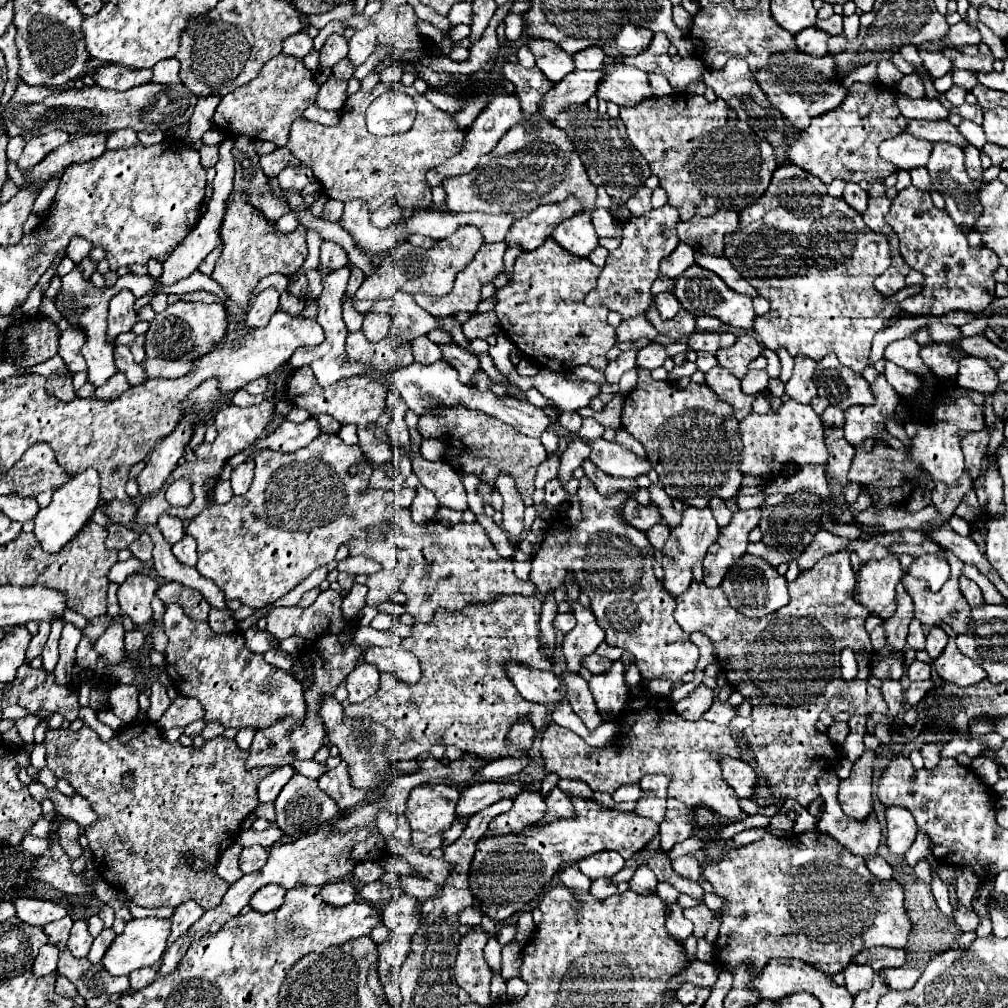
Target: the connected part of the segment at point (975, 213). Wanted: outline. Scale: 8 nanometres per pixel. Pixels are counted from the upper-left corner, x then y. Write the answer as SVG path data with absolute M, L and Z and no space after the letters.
M936 143L926 169L928 169L930 177L932 177L932 185L944 197L946 211L954 219L954 223L962 225L962 227L968 227L968 229L974 229L976 227L976 219L980 217L980 211L982 211L980 199L978 199L978 189L980 187L974 185L972 179L966 173L964 151L960 147L952 147L950 143Z

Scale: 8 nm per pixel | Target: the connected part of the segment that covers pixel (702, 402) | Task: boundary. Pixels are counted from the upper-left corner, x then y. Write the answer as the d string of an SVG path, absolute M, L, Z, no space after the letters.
M638 368L636 389L626 397L622 407L622 427L634 435L646 449L646 455L660 477L664 491L670 497L680 499L684 505L706 507L712 497L728 501L740 489L742 475L738 471L742 441L738 433L738 419L728 403L720 401L716 393L706 385L690 383L690 389L658 389L660 385L651 377L651 372Z

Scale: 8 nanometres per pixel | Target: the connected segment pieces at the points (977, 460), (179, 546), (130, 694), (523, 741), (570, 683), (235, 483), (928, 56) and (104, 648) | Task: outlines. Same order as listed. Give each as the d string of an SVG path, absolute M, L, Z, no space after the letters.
M988 429L976 431L976 433L968 433L962 439L962 451L966 455L966 473L972 479L980 477L980 469L982 469L982 459L988 453Z
M186 535L182 541L178 541L172 547L172 551L174 551L174 555L176 555L176 559L180 563L190 565L190 567L196 565L196 559L198 559L198 555L196 555L196 541L190 535Z
M114 685L110 689L110 707L112 711L124 721L124 723L130 723L136 719L140 707L138 707L138 695L136 695L136 687L132 685Z
M522 719L520 723L514 723L512 731L508 735L510 735L508 737L510 743L516 743L516 747L520 747L524 751L528 751L532 747L534 737L536 737L534 727L532 727L532 723L528 723L528 719Z
M568 669L562 673L562 679L564 679L566 695L568 695L568 701L574 709L574 713L584 721L584 725L590 731L594 731L600 725L600 713L594 705L592 693L588 691L588 683L578 673L568 671Z
M246 461L244 465L240 465L238 469L234 469L232 473L232 489L234 489L234 495L244 495L252 483L252 477L254 477L254 461Z
M919 46L917 47L917 50L922 59L924 67L926 67L926 71L928 71L928 73L930 73L934 79L944 77L944 75L946 75L946 73L952 69L950 59L943 54L926 52Z
M120 623L110 625L102 633L102 637L92 643L92 647L94 647L94 651L98 655L106 655L108 665L118 665L122 661L128 661L128 657L124 653L124 641L122 641L122 637L124 637L124 627Z

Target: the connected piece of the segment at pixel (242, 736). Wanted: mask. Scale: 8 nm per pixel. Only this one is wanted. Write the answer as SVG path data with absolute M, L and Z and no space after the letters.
M252 727L240 729L240 731L238 731L238 735L236 735L236 743L238 743L238 747L246 751L246 749L250 747L250 743L252 743L252 737L254 737L254 733L256 733L256 731L252 731Z

